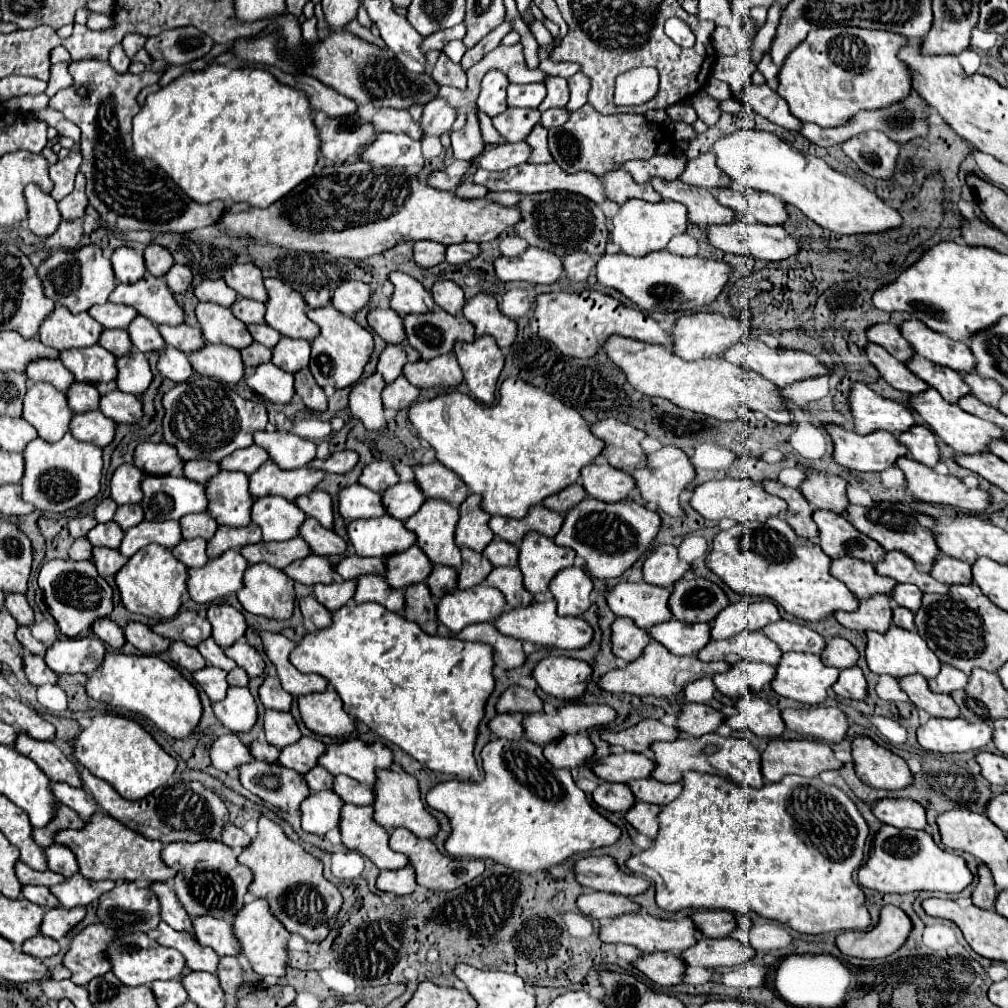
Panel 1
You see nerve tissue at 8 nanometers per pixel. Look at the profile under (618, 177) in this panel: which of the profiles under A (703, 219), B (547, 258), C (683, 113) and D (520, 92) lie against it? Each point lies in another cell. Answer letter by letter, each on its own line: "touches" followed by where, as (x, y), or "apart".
A: touches (656, 190)
B: apart
C: apart
D: apart

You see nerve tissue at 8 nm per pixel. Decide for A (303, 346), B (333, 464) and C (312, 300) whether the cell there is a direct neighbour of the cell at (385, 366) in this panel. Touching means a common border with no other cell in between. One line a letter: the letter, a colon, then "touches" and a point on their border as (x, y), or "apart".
A: apart
B: apart
C: apart

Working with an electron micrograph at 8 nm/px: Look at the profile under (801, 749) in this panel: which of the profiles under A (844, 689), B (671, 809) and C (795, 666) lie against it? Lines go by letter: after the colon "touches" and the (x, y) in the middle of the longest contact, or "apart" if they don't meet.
A: apart
B: touches (796, 775)
C: apart

